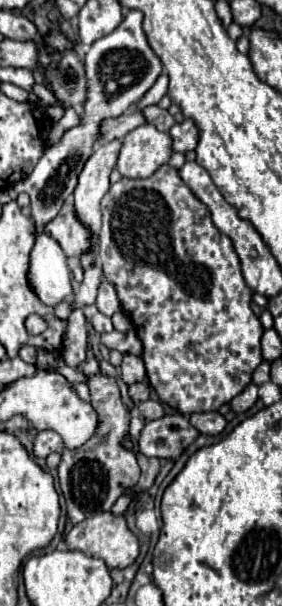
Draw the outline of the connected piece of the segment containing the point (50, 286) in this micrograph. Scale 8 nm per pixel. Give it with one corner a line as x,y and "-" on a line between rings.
46,232
38,234
32,248
28,278
38,298
48,306
56,306
72,294
66,254
62,252
60,244

